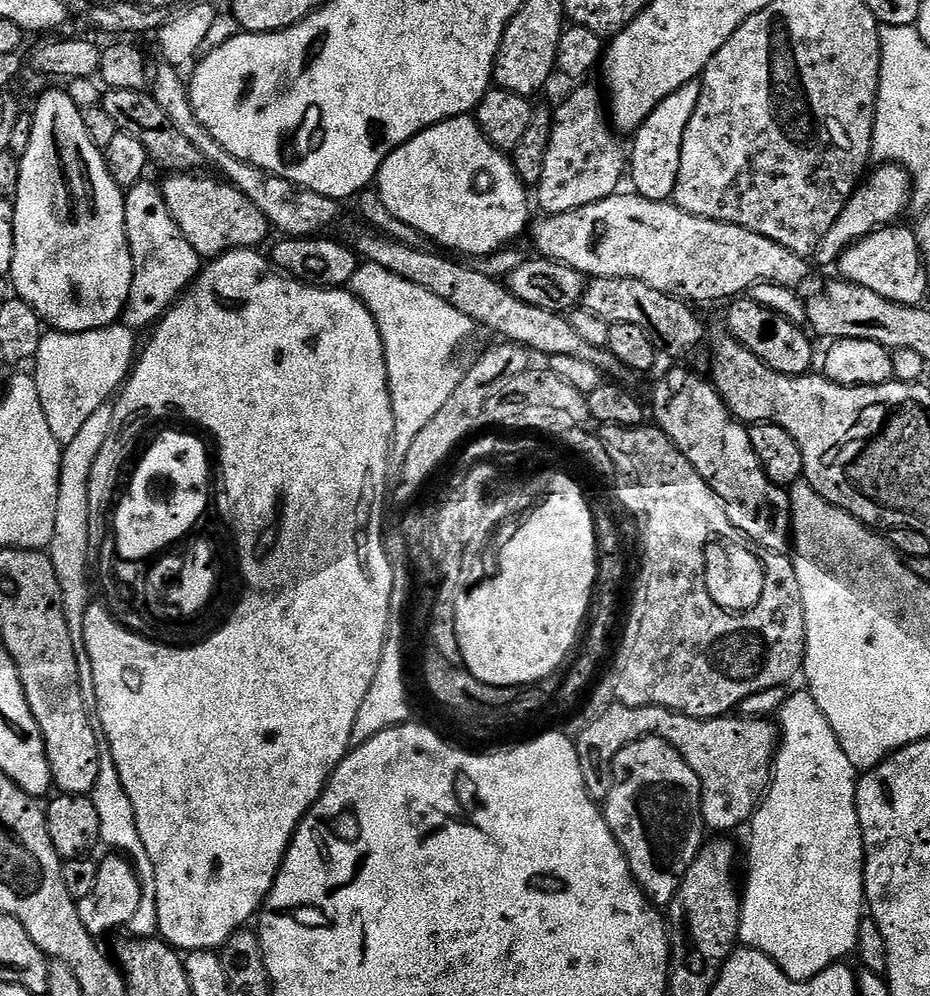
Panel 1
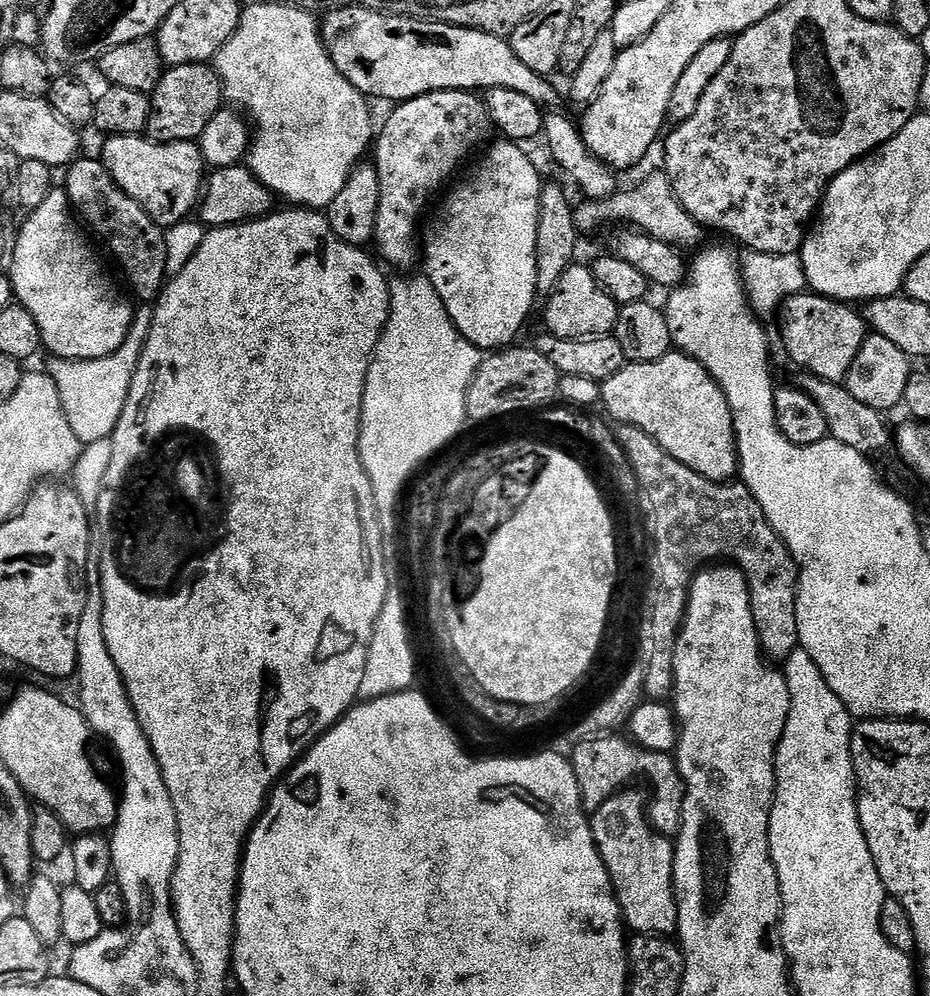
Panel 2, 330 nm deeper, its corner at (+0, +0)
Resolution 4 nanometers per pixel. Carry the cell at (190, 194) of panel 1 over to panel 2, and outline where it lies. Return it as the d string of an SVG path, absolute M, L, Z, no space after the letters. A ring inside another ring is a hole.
M144 134L108 136L105 141L102 159L106 170L110 170L116 185L130 194L161 228L167 230L181 224L197 211L206 183L206 165L199 143L187 140L159 144Z

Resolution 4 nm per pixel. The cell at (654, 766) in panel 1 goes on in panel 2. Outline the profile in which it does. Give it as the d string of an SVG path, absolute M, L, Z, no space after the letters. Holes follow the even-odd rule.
M621 790L617 792L616 795L610 797L597 812L591 813L590 823L592 825L592 833L594 834L594 842L596 843L596 849L600 851L602 862L610 874L610 882L612 883L613 890L616 892L616 900L620 904L620 914L624 917L625 925L636 934L668 938L676 932L676 927L678 926L678 906L676 905L676 887L674 886L674 854L676 853L676 849L673 841L667 836L658 835L656 829L653 828L652 824L649 822L645 797L642 798L638 793L632 791L633 790Z

